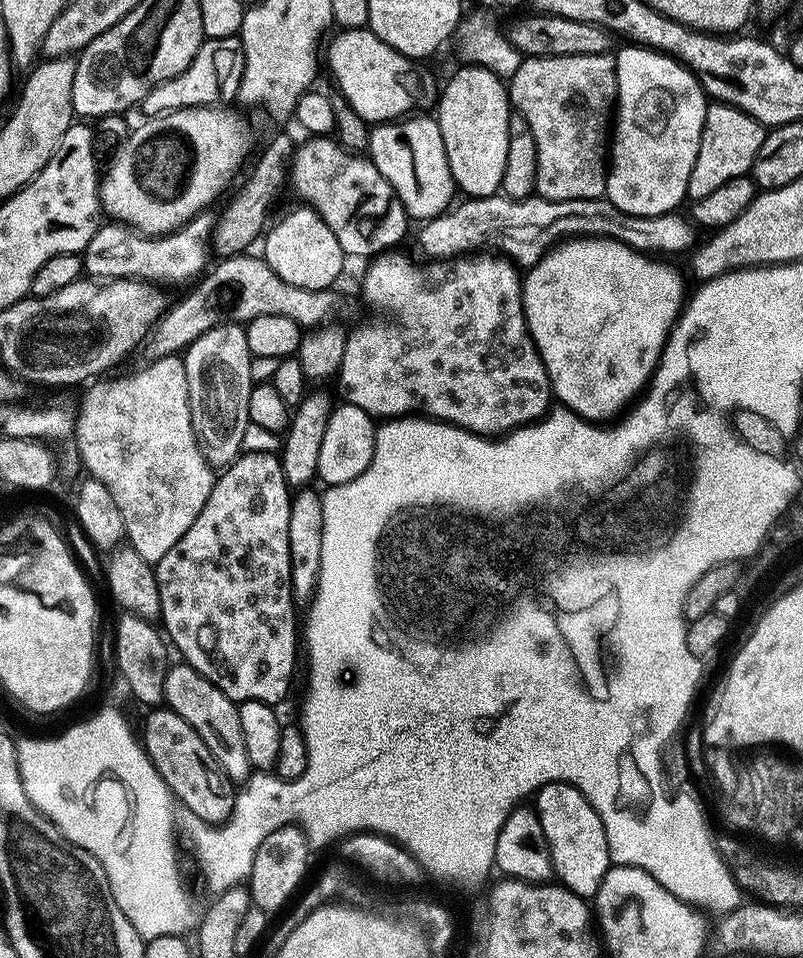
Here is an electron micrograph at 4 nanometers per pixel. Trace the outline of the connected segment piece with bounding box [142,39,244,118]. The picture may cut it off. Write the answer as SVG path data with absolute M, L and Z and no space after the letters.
M239 39L205 40L198 50L194 62L178 78L158 86L149 93L142 105L145 117L157 118L183 108L210 108L228 106L240 95L244 77L244 46Z

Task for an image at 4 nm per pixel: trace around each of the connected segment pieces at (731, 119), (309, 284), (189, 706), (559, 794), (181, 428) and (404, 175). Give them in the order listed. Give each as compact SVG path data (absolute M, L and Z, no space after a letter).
M713 103L706 114L702 142L698 158L694 162L694 174L690 174L688 200L695 202L709 198L710 194L735 179L747 177L764 145L766 129L750 114L729 104Z
M300 206L297 212L285 220L271 225L263 241L262 259L274 270L274 274L290 286L305 288L307 291L326 291L333 287L335 280L344 272L346 257L334 230L310 206Z
M173 667L166 678L164 698L167 707L182 716L198 732L221 771L232 783L240 786L246 784L251 779L254 769L247 753L238 705L230 698L226 698L226 694L218 690L218 686L206 682L206 678L202 678L202 674L198 674L193 668L179 667Z
M548 784L545 788L541 788L534 807L540 814L540 821L546 830L546 838L550 842L552 861L556 867L559 883L574 894L581 896L583 900L595 901L606 874L614 867L608 845L608 828L602 826L602 818L598 818L594 806L590 806L590 802L586 802L583 794L569 784Z
M172 355L141 369L125 380L116 380L113 384L97 383L92 386L97 388L87 389L84 417L81 415L78 420L78 440L80 436L82 443L89 443L88 449L82 452L82 464L87 475L107 484L110 494L114 494L118 502L118 510L122 510L128 531L127 543L135 552L142 554L148 564L155 566L170 554L170 550L183 545L190 526L198 522L198 514L202 514L218 476L203 456L195 436L184 360Z
M428 116L414 119L404 118L399 122L373 127L370 132L370 159L382 178L390 182L409 217L413 221L427 222L445 215L453 207L458 189L450 170L446 142L442 142L439 119L432 117L431 120Z

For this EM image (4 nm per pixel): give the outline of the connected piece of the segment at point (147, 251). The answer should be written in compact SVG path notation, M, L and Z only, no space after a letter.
M201 214L184 225L179 232L159 238L143 235L135 228L115 222L105 223L90 242L88 251L83 253L84 271L96 282L135 280L163 286L162 284L184 284L187 280L199 281L210 268L208 256L210 257L210 245L213 243L217 221L215 215Z

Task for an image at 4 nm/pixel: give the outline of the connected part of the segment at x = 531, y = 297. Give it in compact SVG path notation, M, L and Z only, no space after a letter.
M572 238L553 248L523 277L524 313L548 371L552 395L575 416L589 422L615 421L651 385L664 347L686 307L679 270L662 261L617 240Z

